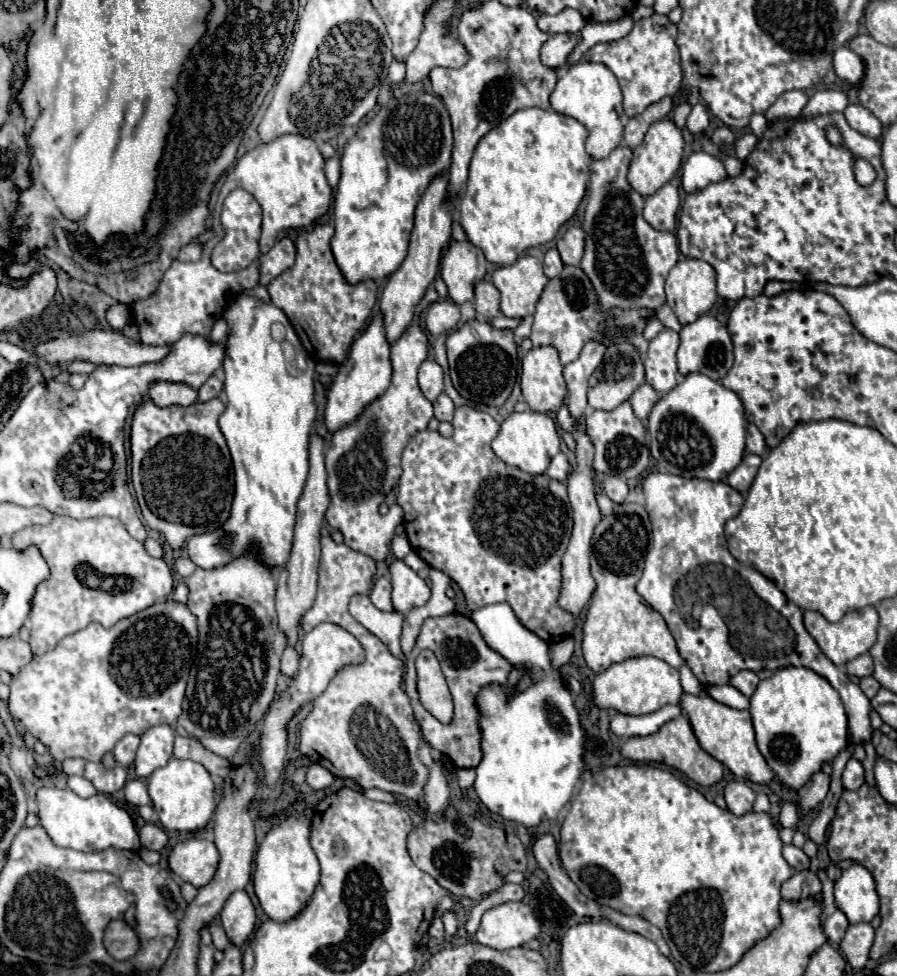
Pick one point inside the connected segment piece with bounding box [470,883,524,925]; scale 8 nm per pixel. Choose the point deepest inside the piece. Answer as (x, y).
(508, 892)

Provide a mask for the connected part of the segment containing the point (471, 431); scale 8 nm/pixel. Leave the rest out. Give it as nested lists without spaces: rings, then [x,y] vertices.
[[[470,405],[458,407],[456,413],[454,413],[454,419],[452,419],[452,427],[454,427],[454,433],[450,437],[444,437],[438,431],[430,431],[430,429],[424,429],[424,431],[416,433],[416,437],[412,437],[412,441],[408,443],[408,447],[406,447],[404,455],[402,455],[402,469],[404,471],[402,471],[400,481],[398,481],[398,497],[396,497],[396,501],[404,509],[404,531],[406,531],[406,537],[410,541],[412,549],[430,567],[444,571],[452,581],[458,583],[458,587],[462,589],[462,593],[466,597],[466,603],[468,603],[470,611],[476,611],[476,609],[480,609],[484,605],[490,605],[490,603],[506,601],[506,603],[510,603],[510,607],[514,609],[514,613],[522,621],[522,625],[528,627],[532,633],[536,633],[546,643],[554,643],[554,641],[562,641],[564,637],[570,637],[572,631],[574,631],[574,617],[566,609],[560,609],[560,603],[558,603],[560,585],[562,585],[562,555],[564,555],[564,551],[568,547],[570,529],[572,529],[572,509],[570,509],[566,485],[560,483],[560,481],[554,481],[546,473],[530,475],[530,473],[524,473],[524,471],[500,461],[494,455],[492,447],[490,447],[490,441],[498,435],[500,425],[488,413],[484,413],[480,409],[474,409]]]

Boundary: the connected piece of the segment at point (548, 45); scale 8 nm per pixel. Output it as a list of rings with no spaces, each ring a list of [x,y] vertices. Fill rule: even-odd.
[[[562,33],[562,35],[552,35],[540,49],[540,61],[546,67],[558,69],[564,67],[568,53],[580,43],[580,35],[570,35],[570,33]]]

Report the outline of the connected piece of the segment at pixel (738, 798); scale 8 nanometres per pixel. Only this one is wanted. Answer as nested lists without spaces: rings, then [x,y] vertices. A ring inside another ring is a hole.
[[[730,781],[724,789],[724,799],[726,799],[728,809],[740,817],[740,815],[752,811],[756,793],[744,781]]]

